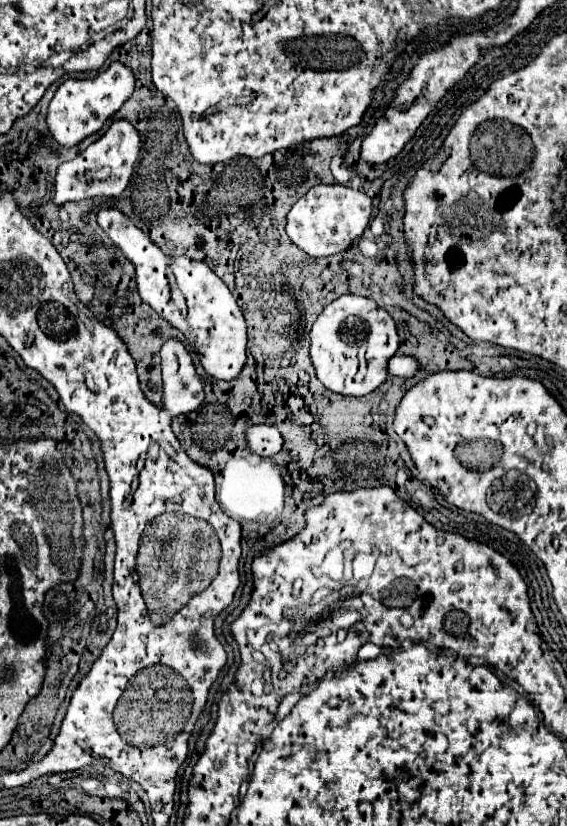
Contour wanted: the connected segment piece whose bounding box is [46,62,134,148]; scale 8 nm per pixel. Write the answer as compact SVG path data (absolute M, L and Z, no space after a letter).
M114 62L104 74L98 74L92 80L70 78L62 82L50 102L46 118L52 138L66 148L80 144L80 140L84 140L88 134L94 134L102 128L108 116L112 116L124 104L124 100L132 94L132 90L134 90L134 74L120 62Z

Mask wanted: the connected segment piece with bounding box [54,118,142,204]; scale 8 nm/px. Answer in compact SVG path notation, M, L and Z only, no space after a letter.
M120 118L114 120L102 138L90 144L75 159L62 163L56 172L56 192L54 202L64 204L68 200L84 200L94 196L120 196L134 172L134 166L142 152L142 138L132 122Z

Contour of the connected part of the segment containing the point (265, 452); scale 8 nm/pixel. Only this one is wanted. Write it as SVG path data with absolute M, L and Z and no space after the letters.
M258 424L246 430L246 440L254 454L266 456L266 458L276 456L284 444L282 434L274 426L266 426L266 424Z

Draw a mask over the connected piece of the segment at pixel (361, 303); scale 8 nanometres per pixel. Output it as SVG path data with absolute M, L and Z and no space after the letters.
M340 296L324 308L310 330L310 358L318 380L332 392L342 394L346 382L352 386L348 396L366 396L388 376L388 360L400 346L394 320L374 300L364 296Z

